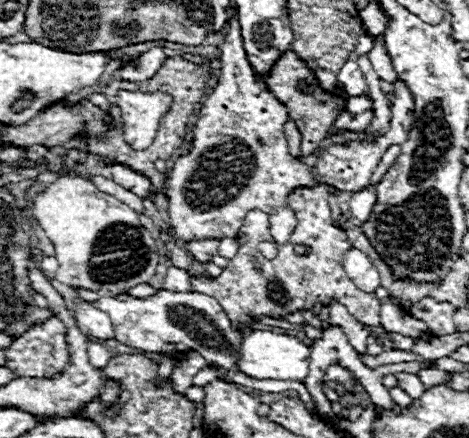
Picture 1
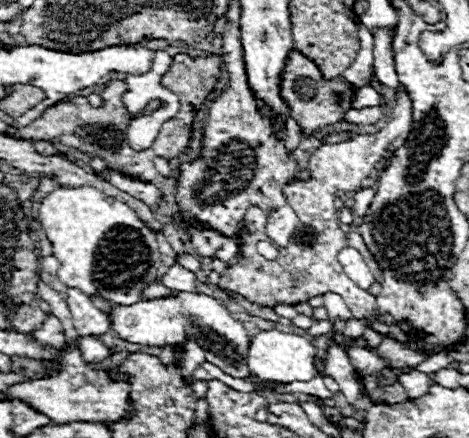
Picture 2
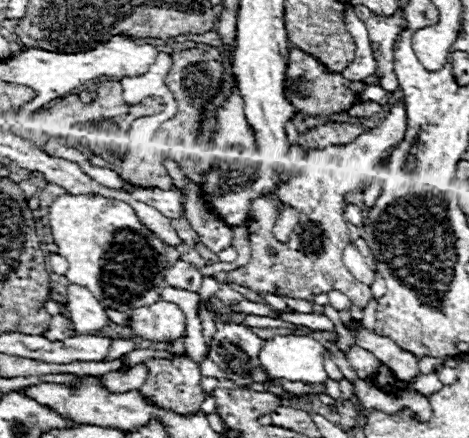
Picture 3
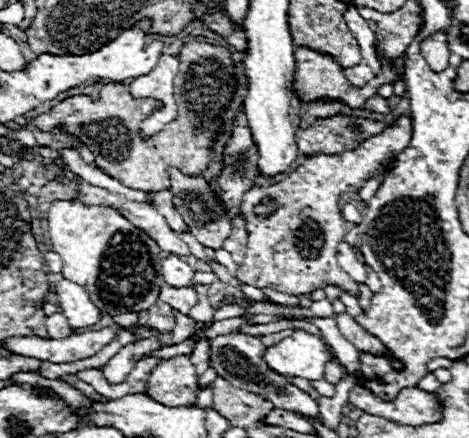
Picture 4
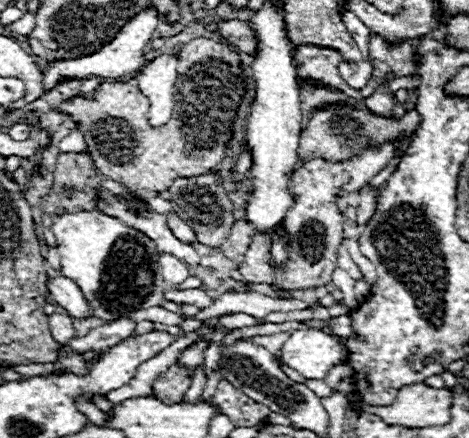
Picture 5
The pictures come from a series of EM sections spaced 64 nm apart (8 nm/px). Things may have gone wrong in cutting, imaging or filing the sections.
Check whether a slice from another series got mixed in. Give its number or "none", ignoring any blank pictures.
none

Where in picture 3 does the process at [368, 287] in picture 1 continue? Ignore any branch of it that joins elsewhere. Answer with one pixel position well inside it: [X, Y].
[356, 263]

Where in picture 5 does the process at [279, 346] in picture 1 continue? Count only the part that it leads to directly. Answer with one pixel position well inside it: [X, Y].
[312, 353]

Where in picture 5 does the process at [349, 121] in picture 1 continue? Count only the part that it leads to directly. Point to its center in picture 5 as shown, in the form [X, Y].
[381, 103]

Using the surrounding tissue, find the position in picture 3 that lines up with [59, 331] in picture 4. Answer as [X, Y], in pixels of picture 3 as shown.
[64, 332]

